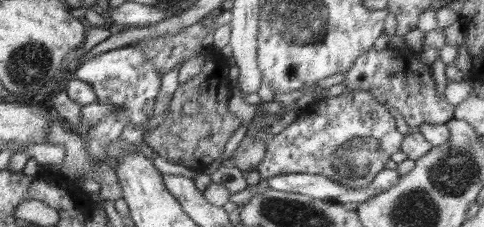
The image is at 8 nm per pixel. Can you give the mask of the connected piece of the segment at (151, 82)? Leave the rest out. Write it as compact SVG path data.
M136 45L107 51L91 56L75 69L74 78L89 82L96 92L98 103L125 108L131 125L141 124L151 119L155 98L161 89L161 75L155 65L151 65L148 55Z

